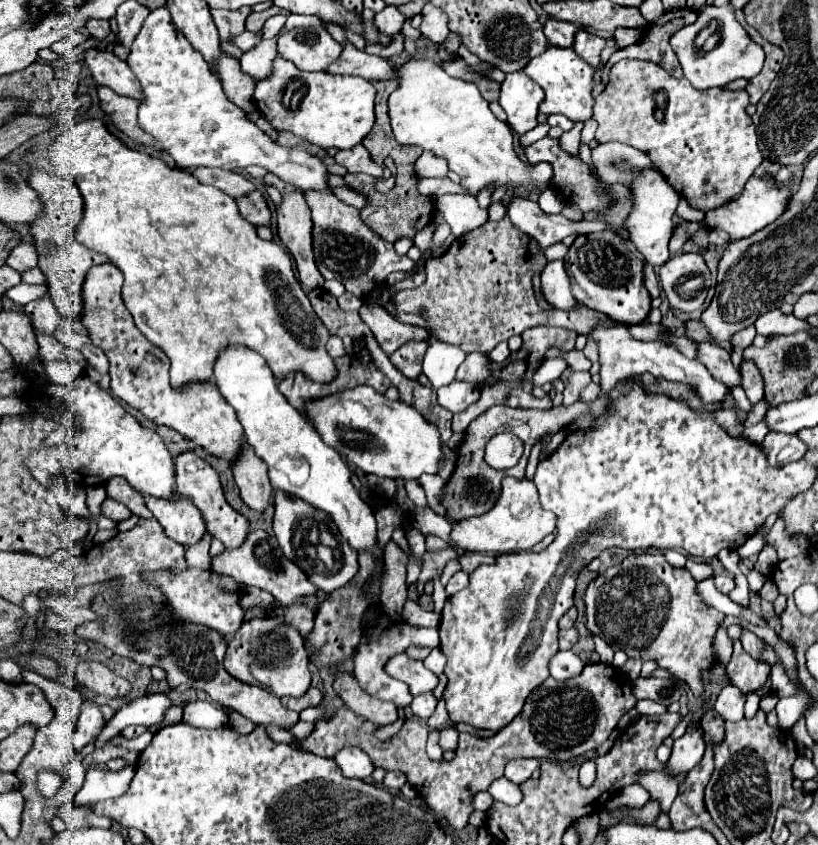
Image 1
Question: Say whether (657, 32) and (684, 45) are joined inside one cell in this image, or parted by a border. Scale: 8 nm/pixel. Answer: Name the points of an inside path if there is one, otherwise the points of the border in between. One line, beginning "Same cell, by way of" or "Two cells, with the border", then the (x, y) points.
Two cells, with the border (683, 76), (683, 69), (679, 66), (679, 59), (676, 53), (673, 52), (670, 39), (685, 26), (695, 23), (698, 20), (699, 12)

